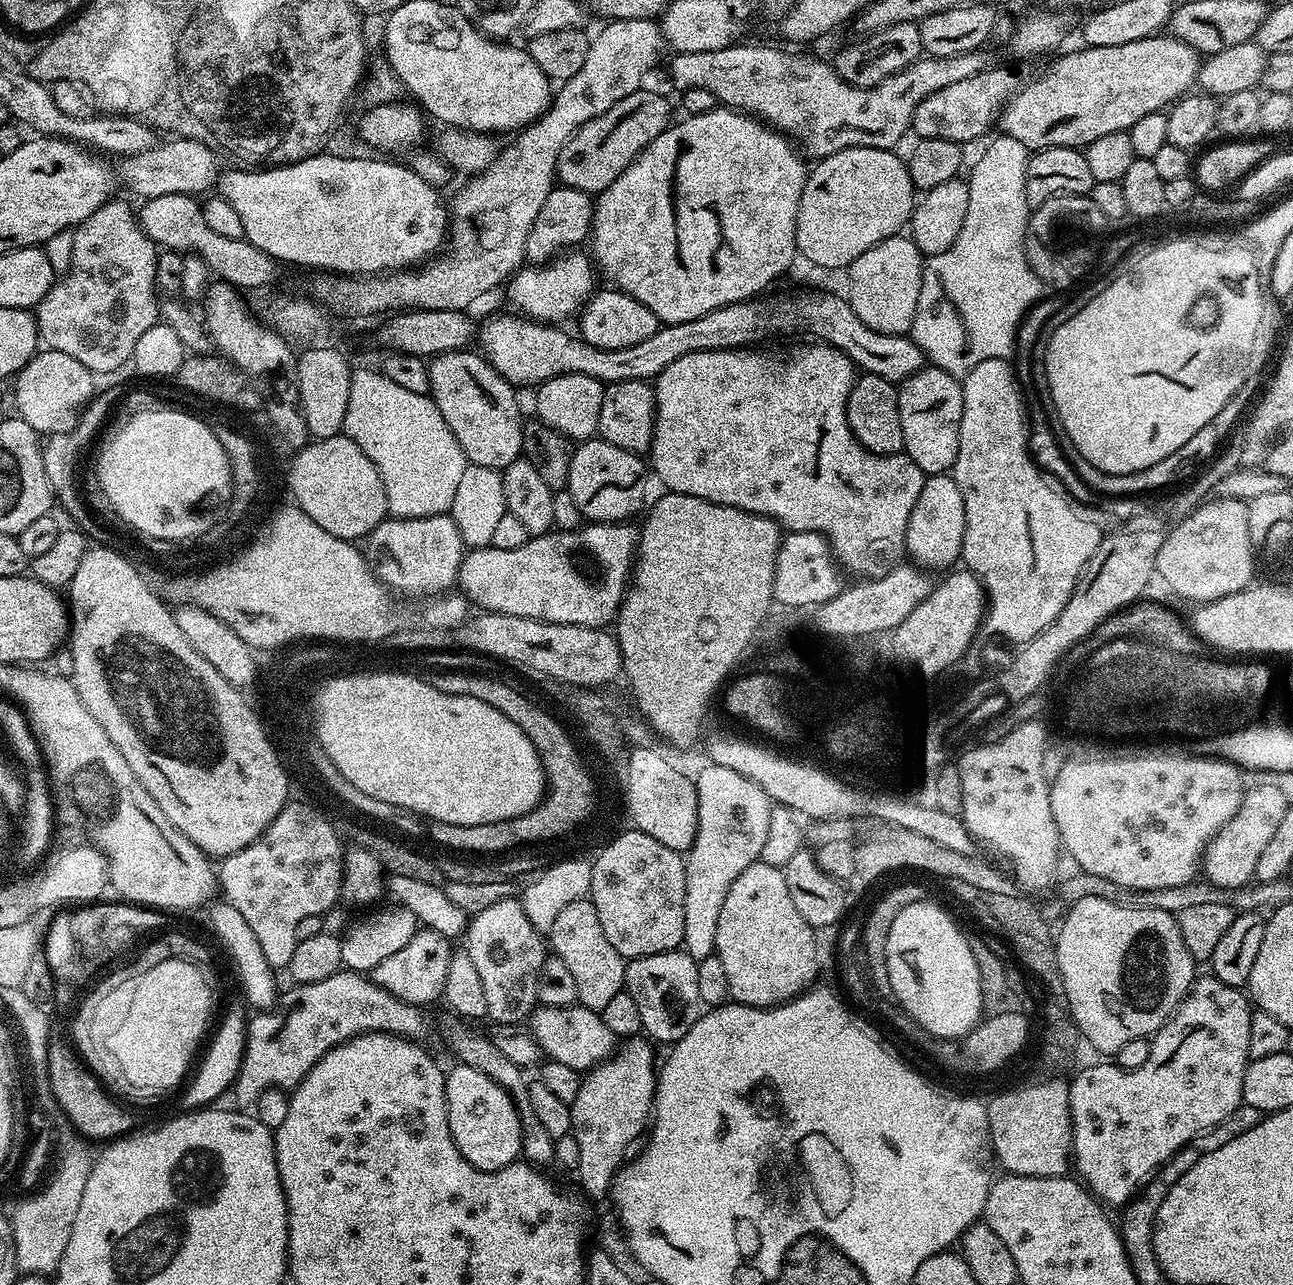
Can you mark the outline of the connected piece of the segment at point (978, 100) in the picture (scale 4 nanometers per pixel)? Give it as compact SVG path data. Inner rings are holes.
M989 66L985 72L974 74L974 78L966 78L962 82L953 82L946 90L938 90L930 94L916 108L916 117L912 119L911 131L921 140L942 138L946 142L954 142L968 146L971 140L979 136L987 137L994 125L999 121L1005 104L1016 95L1018 83L1016 76L1008 68Z

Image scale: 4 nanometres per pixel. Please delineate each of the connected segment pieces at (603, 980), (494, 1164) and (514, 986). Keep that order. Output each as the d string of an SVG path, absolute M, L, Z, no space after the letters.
M591 899L570 902L570 906L565 906L559 912L550 933L550 948L558 958L562 958L562 962L566 962L578 986L581 1005L600 1013L610 1003L610 998L623 989L626 961L606 939L602 922L598 922L598 910L594 910Z
M461 1063L455 1067L444 1077L444 1093L450 1134L462 1158L483 1172L496 1172L507 1164L517 1163L521 1155L522 1126L515 1102L486 1074L478 1074L478 1070Z
M500 899L492 906L486 907L486 910L473 915L469 919L466 931L468 957L470 962L474 962L479 976L482 977L482 990L486 990L487 1019L497 1020L495 1023L500 1026L516 1026L529 1019L538 1004L536 998L538 978L542 974L542 966L546 959L545 937L537 932L534 925L526 918L523 903L519 899L514 899Z

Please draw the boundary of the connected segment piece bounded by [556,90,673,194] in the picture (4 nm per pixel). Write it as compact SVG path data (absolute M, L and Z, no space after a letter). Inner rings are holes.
M641 90L630 94L630 98L622 98L618 106L610 106L606 114L598 114L598 118L586 122L586 126L579 128L574 138L562 146L556 163L556 180L563 187L589 194L606 190L626 166L635 162L643 148L669 128L673 116L667 98L648 91Z

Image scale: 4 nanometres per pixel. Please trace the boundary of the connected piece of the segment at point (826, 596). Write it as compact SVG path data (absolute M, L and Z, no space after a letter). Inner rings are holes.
M788 532L781 539L778 558L774 566L775 603L785 604L791 610L813 608L815 604L830 602L830 598L842 591L842 569L834 559L825 536L818 532Z

